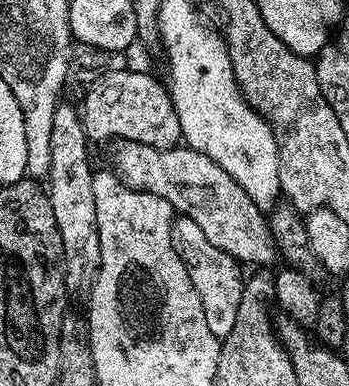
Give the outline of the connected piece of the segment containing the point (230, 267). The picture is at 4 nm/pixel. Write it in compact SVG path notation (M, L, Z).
M181 215L175 216L172 235L174 248L182 254L182 259L186 263L186 270L192 279L192 287L196 287L200 295L204 317L208 319L208 329L212 331L212 335L223 339L235 326L236 313L240 308L244 274L242 275L238 270L241 269L239 262L235 261L232 255L222 251L220 247L216 247L216 243L212 243L208 235L204 235L204 231L200 231L200 227L192 223L192 219Z

